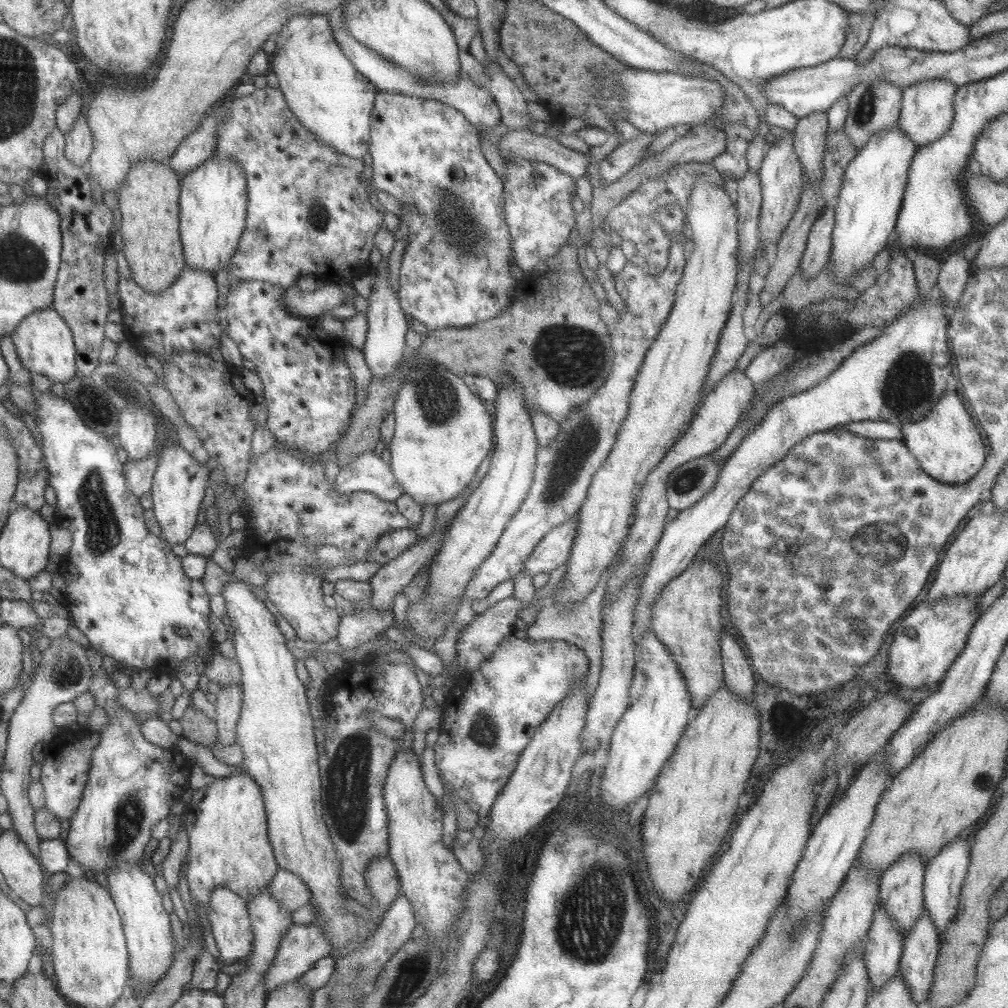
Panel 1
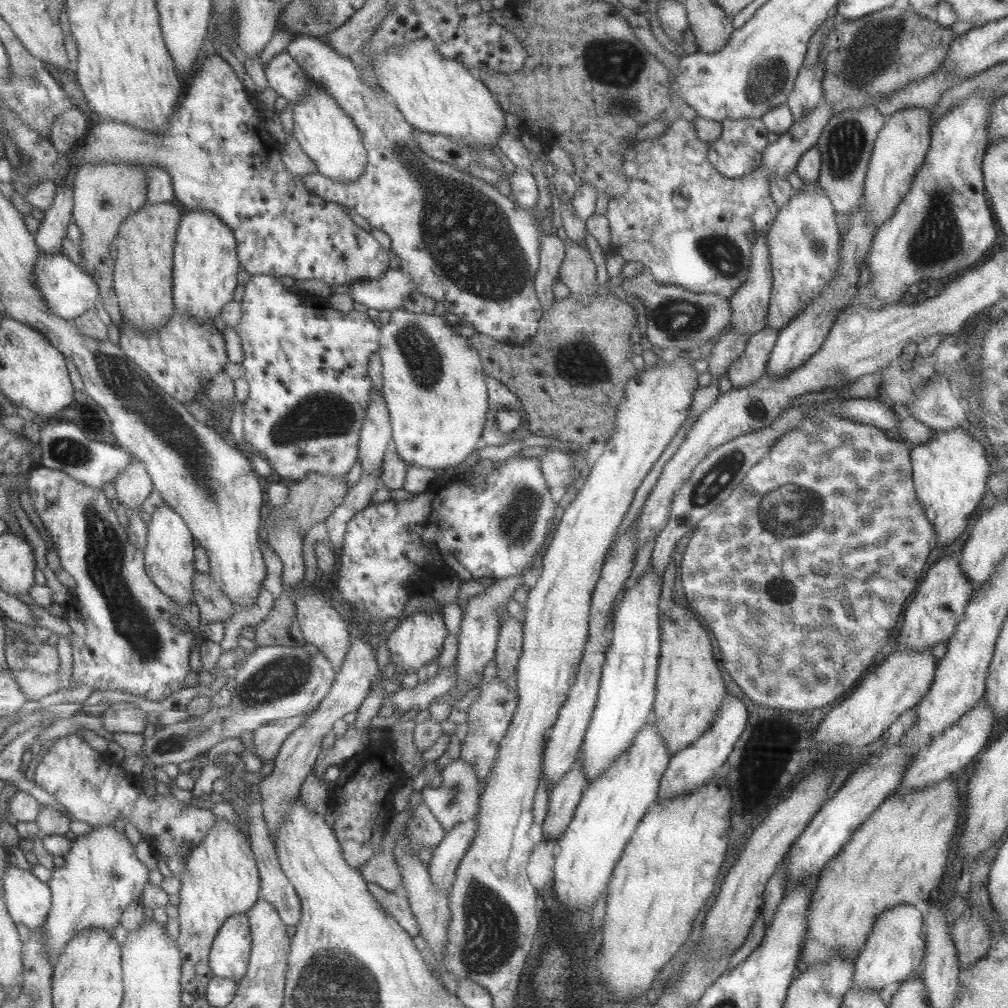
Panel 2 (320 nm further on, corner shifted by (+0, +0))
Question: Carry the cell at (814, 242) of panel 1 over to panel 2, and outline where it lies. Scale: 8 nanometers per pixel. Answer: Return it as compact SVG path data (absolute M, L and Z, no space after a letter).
M765 326L749 337L743 353L727 367L725 377L729 379L731 388L753 385L763 377L769 352L777 341L777 333L774 328Z

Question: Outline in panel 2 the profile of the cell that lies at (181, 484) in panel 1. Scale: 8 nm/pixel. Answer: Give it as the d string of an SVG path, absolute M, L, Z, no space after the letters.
M166 504L159 505L147 525L144 549L144 569L151 582L179 606L194 604L191 576L194 569L193 537L183 519Z

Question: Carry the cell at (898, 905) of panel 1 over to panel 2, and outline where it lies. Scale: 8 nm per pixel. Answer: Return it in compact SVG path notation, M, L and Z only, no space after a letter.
M900 903L877 917L865 944L855 958L852 987L870 988L879 992L887 984L901 984L919 970L926 949L926 944L919 934L923 915L922 907Z

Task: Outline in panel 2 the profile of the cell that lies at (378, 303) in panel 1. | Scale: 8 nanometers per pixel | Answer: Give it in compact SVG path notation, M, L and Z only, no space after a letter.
M372 388L369 405L365 409L362 427L358 436L357 458L360 472L369 475L380 468L384 452L391 446L392 428L389 413L382 394Z

